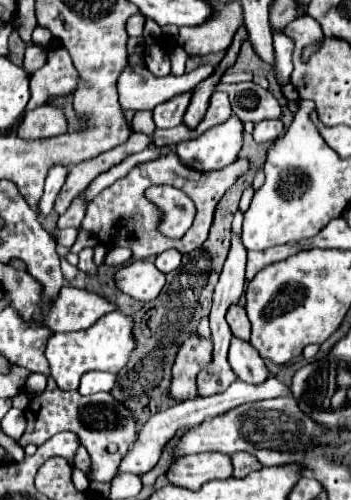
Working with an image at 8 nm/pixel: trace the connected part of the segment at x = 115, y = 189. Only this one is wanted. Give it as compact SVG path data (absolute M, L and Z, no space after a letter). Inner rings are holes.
M175 153L167 155L167 157L159 157L155 161L147 161L141 163L137 167L133 167L129 171L127 177L119 179L119 183L113 183L111 187L103 189L87 207L87 215L83 219L83 229L93 231L93 235L99 239L99 243L113 243L114 247L131 247L133 257L135 259L143 259L143 257L155 257L167 249L177 249L179 253L187 253L193 251L195 247L201 247L209 235L209 227L213 223L213 211L215 205L219 203L219 199L223 197L223 193L227 191L227 187L231 187L235 183L235 179L245 173L249 169L249 163L245 159L239 159L231 165L227 165L225 169L219 171L211 171L211 173L201 173L195 171L191 167L185 167ZM151 185L171 185L171 187L179 187L183 193L187 193L187 197L195 203L197 215L193 225L189 227L189 231L181 237L181 239L169 239L165 235L159 233L157 225L159 225L159 211L153 207L153 203L149 203L149 199L145 197L147 187ZM117 219L125 219L123 229L115 229Z

